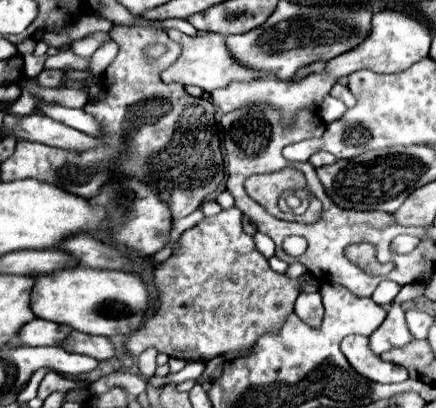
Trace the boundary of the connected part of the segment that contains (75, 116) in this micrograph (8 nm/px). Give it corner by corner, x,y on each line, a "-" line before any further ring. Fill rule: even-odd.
41,104
41,112
45,112
47,116
51,116
57,122
65,122
67,126
73,126
75,130
87,132
91,136
99,136
99,132
101,132
99,122
93,120
91,114
87,114
83,108
65,108
65,106

